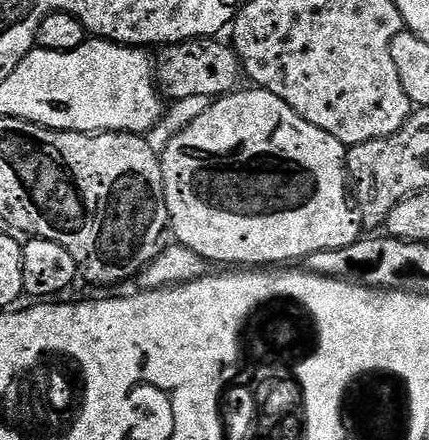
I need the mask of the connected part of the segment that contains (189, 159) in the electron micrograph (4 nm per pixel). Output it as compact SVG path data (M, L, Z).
M235 89L229 95L215 98L206 113L201 113L182 132L177 133L168 142L160 158L162 160L162 184L166 208L170 214L169 230L173 238L182 246L192 249L199 257L222 265L290 265L293 259L304 261L312 253L320 253L324 249L344 249L344 245L352 245L363 234L364 228L359 220L355 204L352 202L352 191L348 186L346 174L347 148L342 146L336 137L324 133L324 129L316 129L304 117L297 115L280 97L261 89L242 91Z

